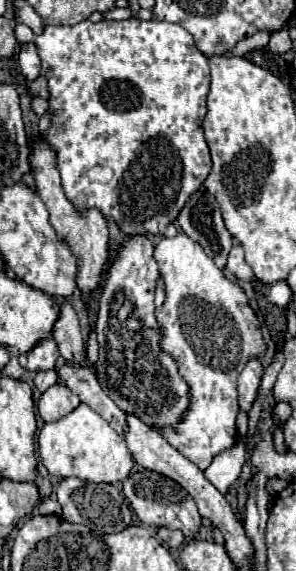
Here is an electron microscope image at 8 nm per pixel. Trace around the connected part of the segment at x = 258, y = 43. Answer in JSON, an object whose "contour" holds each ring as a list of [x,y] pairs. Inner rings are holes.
{"contour":[[[258,31],[254,35],[238,42],[236,46],[225,53],[226,57],[244,56],[246,53],[265,47],[273,32]]]}

